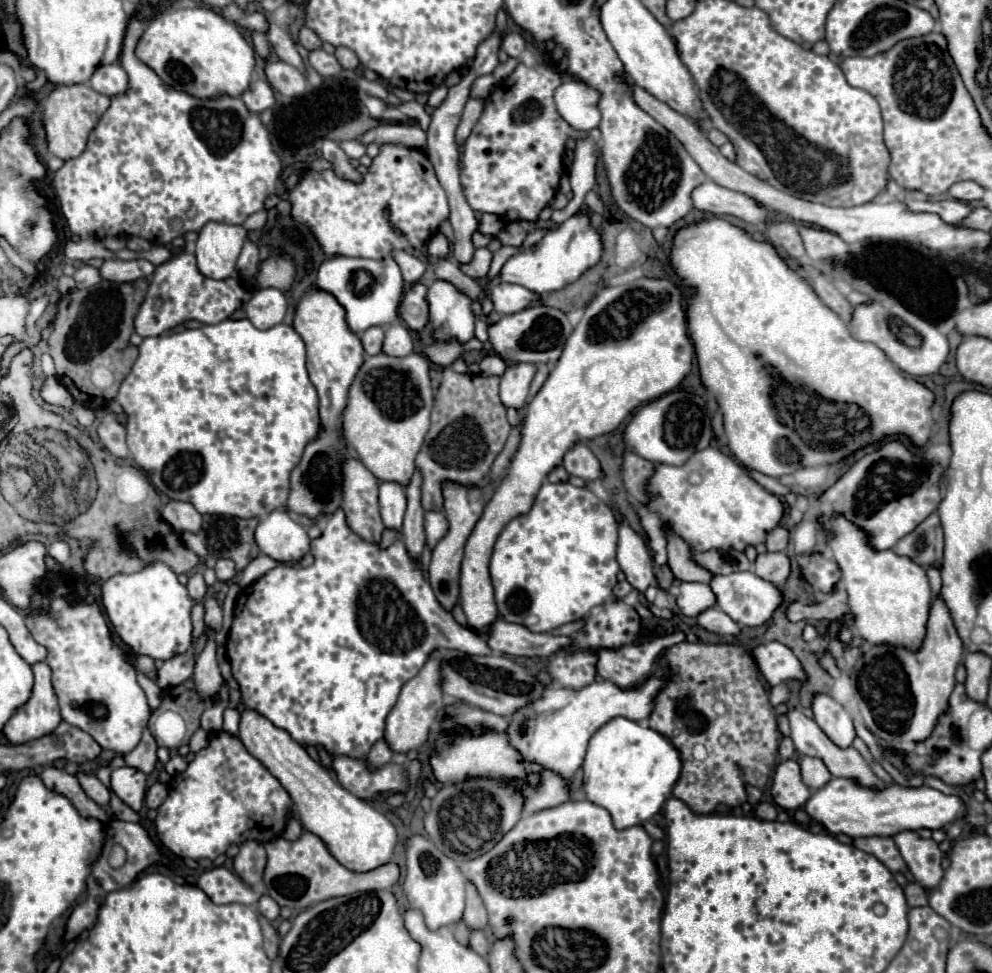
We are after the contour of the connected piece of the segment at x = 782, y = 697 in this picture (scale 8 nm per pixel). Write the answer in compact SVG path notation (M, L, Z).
M778 684L778 686L774 686L774 688L770 690L770 704L772 704L772 706L778 706L778 704L782 704L782 702L788 702L788 698L790 698L790 688L788 688L788 684Z

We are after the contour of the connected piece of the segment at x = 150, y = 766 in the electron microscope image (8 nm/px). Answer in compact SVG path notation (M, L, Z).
M146 728L144 734L142 734L140 744L138 744L132 752L124 754L124 762L126 762L126 766L138 768L138 770L142 770L144 774L150 774L150 772L154 770L156 762L158 762L156 750L158 750L158 744L156 744L152 732Z

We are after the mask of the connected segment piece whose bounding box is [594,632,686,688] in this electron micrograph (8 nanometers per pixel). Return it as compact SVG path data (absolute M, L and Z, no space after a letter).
M675 632L667 636L658 636L650 642L640 642L632 646L620 648L598 648L594 650L598 656L596 670L600 676L612 680L620 688L632 688L642 684L656 658L670 646L686 640L683 632Z

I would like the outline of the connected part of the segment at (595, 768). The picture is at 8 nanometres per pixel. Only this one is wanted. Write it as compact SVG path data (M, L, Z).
M618 716L618 718L612 718L608 724L604 724L590 738L588 754L586 754L582 768L584 768L582 792L584 792L586 800L606 808L614 820L614 826L618 830L622 830L622 828L630 828L630 826L646 822L664 806L664 802L672 796L672 788L674 788L676 780L680 778L682 760L680 760L680 752L666 736L662 736L660 732L656 732L648 726L642 726L634 720Z

